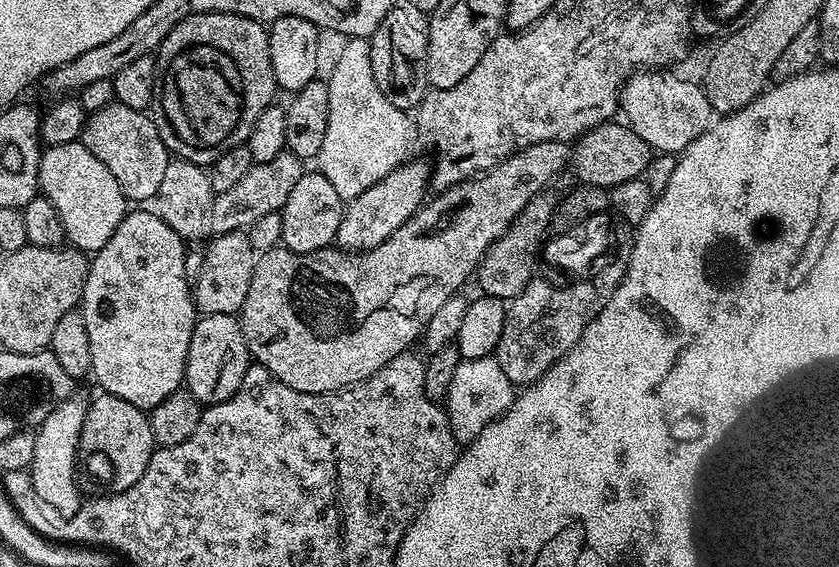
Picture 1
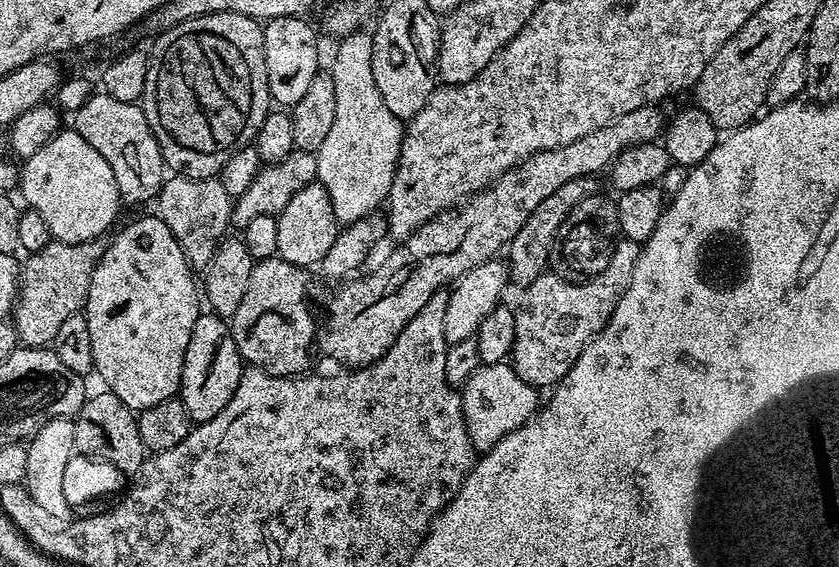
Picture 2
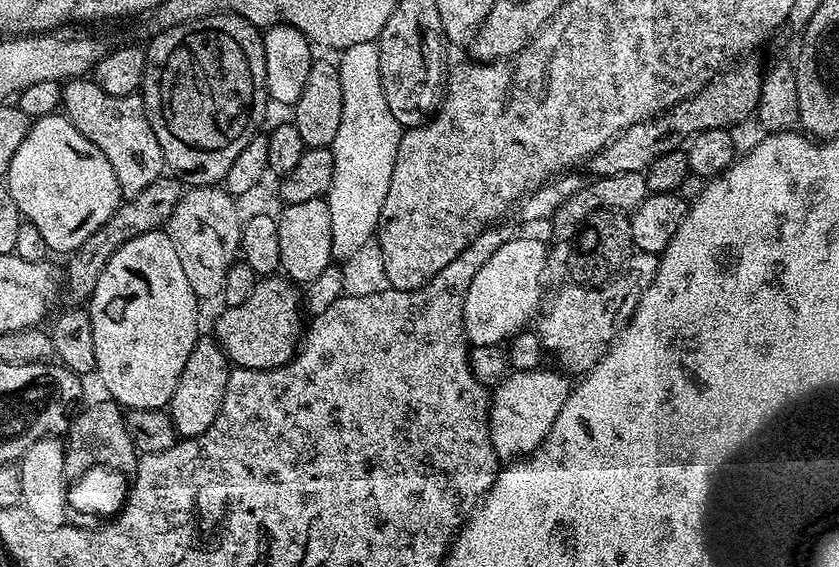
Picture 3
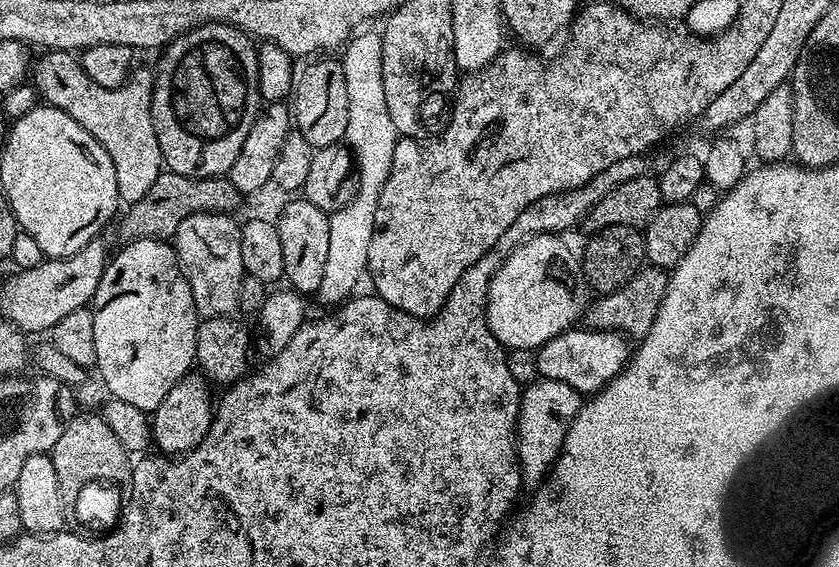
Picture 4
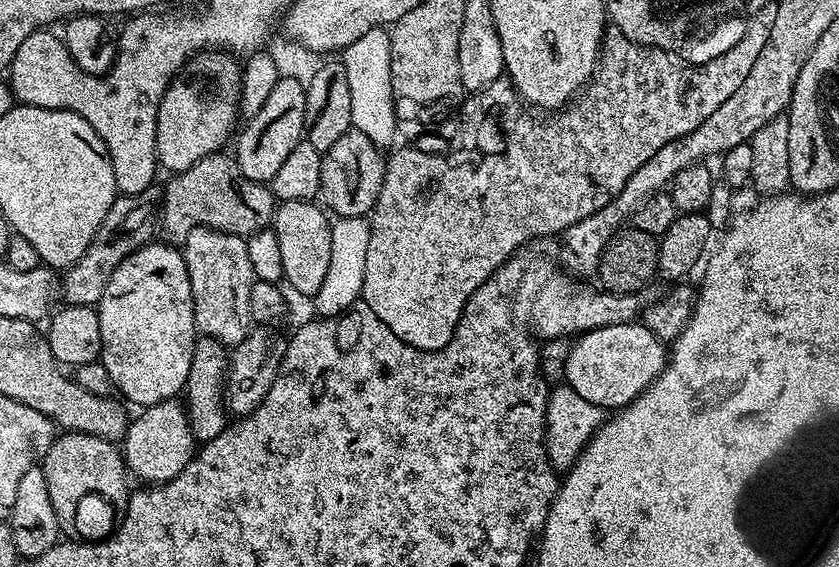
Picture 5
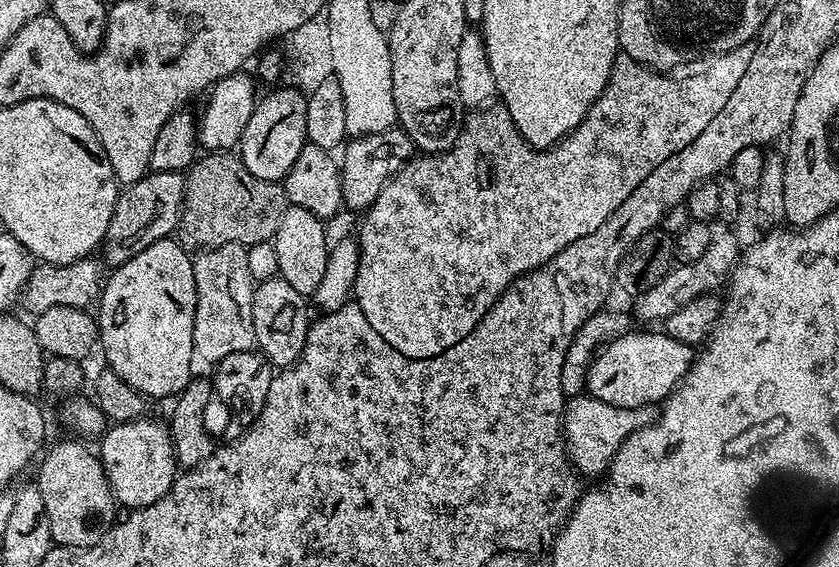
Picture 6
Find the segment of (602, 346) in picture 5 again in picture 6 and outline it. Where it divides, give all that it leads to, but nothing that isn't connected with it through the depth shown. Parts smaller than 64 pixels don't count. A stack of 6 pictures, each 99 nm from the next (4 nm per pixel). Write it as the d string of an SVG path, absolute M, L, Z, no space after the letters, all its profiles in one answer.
M629 330L596 352L588 368L586 392L611 406L656 406L667 400L670 393L683 384L684 375L692 369L693 359L693 345L678 342L667 331Z

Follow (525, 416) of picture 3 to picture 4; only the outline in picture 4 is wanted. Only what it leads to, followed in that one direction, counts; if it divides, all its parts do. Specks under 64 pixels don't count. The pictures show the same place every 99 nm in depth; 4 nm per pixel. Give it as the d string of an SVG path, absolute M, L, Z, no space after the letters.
M537 378L523 389L520 416L516 419L516 455L520 458L520 474L525 485L539 485L549 475L560 456L564 436L580 413L581 403L581 393L566 386L566 382Z

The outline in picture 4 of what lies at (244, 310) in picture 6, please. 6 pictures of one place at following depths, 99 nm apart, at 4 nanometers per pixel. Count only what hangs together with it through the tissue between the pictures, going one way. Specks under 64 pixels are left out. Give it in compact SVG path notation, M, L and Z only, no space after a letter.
M199 212L182 218L174 237L176 258L184 271L194 306L201 317L232 316L240 306L240 287L245 278L240 245L240 224L223 212Z

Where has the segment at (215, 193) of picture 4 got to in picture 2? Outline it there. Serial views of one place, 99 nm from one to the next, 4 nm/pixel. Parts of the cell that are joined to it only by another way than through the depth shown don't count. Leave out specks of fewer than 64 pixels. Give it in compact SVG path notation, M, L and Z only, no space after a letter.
M103 239L87 240L67 244L61 240L53 240L41 252L31 253L28 261L23 261L20 269L20 287L16 293L16 303L10 313L10 323L16 330L16 339L21 345L29 348L42 348L51 345L54 334L62 327L66 318L83 313L88 302L88 291L94 270L102 258L106 247Z

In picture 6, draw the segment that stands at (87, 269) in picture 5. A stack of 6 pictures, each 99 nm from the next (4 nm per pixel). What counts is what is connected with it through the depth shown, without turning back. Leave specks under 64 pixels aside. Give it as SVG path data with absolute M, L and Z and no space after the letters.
M154 172L138 182L127 185L117 195L114 214L104 235L103 263L115 270L123 266L134 254L142 254L146 246L159 240L167 240L180 226L180 211L184 205L184 172Z

